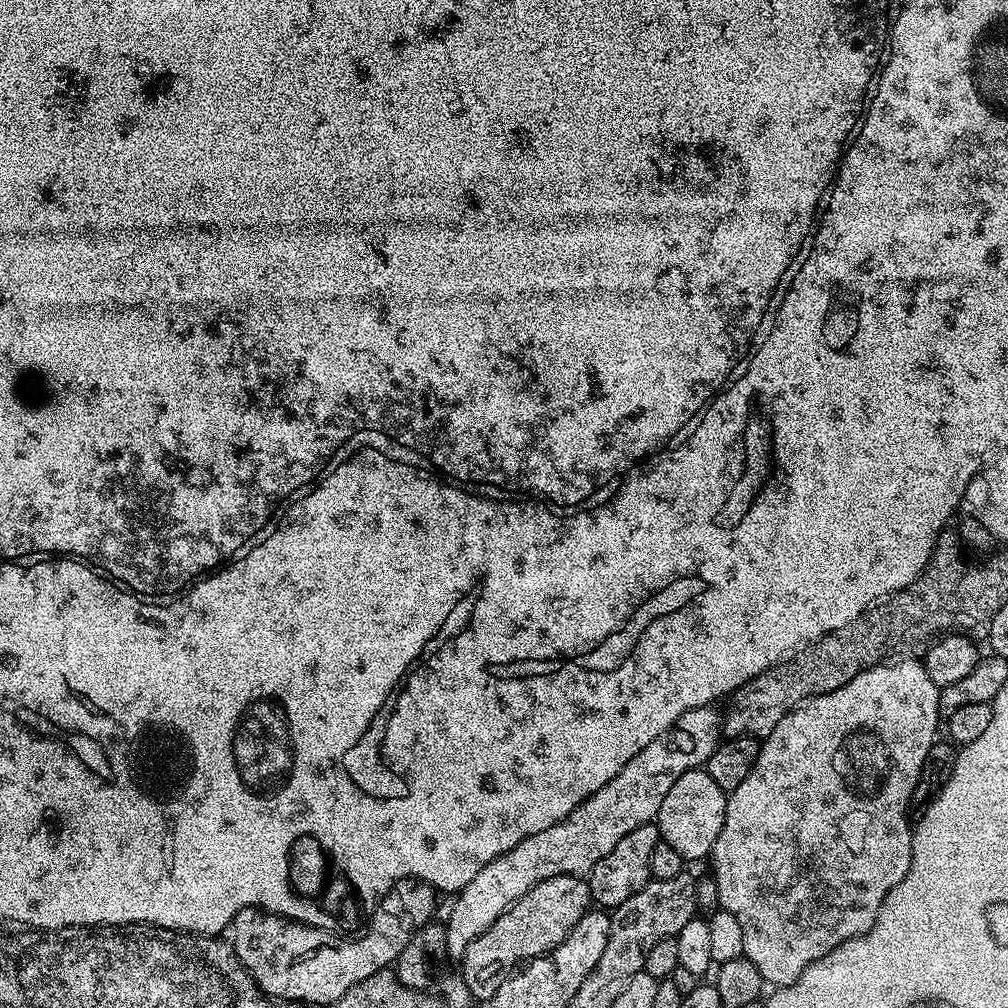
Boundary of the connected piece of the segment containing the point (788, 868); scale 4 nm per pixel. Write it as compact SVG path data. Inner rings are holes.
M896 658L891 662L876 664L850 678L846 686L838 686L838 690L830 690L830 694L815 696L786 714L786 718L782 718L782 722L778 722L778 726L774 726L774 730L763 737L754 770L746 774L738 790L728 793L726 822L722 822L722 834L718 834L718 842L714 842L712 847L710 876L718 886L720 908L734 914L742 926L743 959L754 962L765 985L785 988L793 984L811 964L818 962L818 958L830 954L830 950L842 946L842 942L869 932L878 918L878 910L886 894L890 894L890 890L894 890L894 886L898 886L898 882L902 882L910 870L914 824L911 819L908 821L908 807L913 807L912 795L920 781L924 763L932 747L938 743L936 731L939 728L941 731L942 717L941 688L930 682L930 674L926 674L919 659L908 659L912 658Z

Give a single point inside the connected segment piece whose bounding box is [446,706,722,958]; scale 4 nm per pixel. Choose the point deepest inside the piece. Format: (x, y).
(572, 847)

